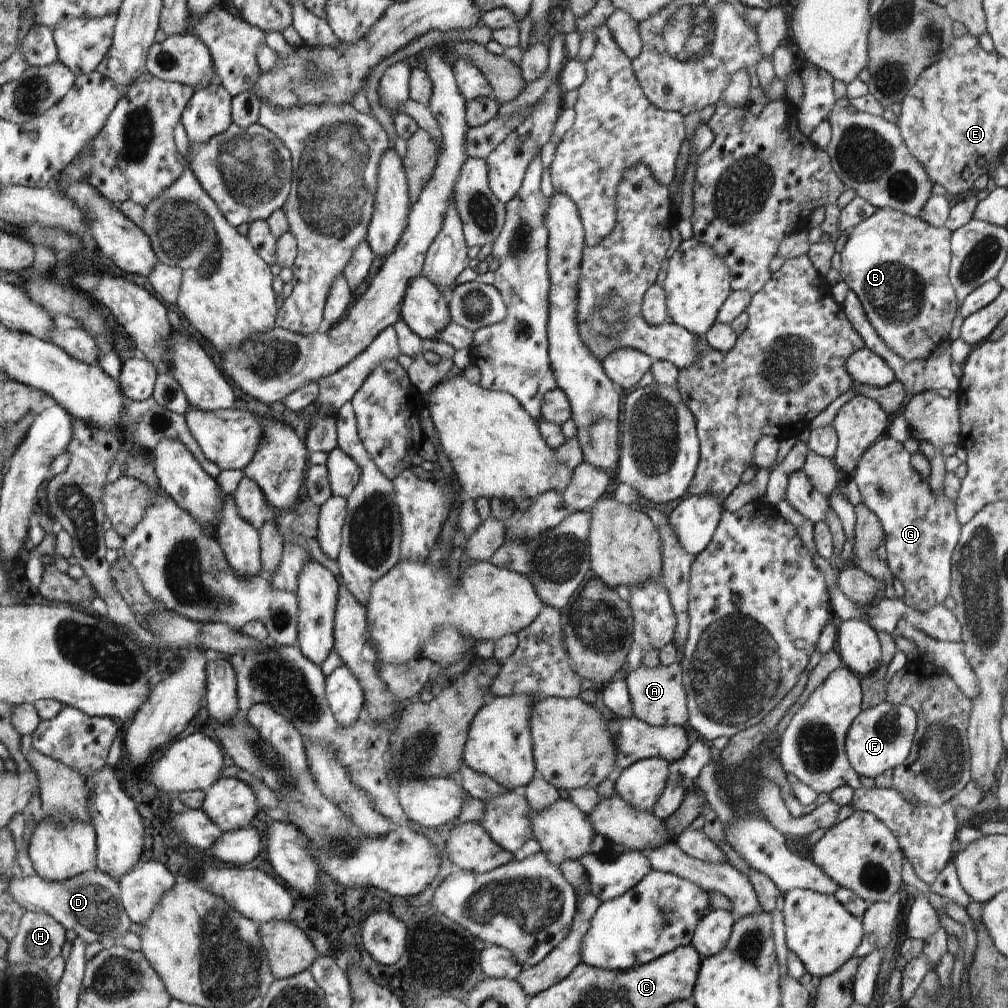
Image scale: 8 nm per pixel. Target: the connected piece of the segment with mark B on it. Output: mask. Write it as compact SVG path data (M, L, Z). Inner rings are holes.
M880 207L848 231L846 244L840 254L840 280L848 284L862 303L863 311L876 334L886 346L906 362L924 361L944 343L958 314L955 290L949 281L951 263L951 234L944 227L933 227L925 220L911 217L890 207Z

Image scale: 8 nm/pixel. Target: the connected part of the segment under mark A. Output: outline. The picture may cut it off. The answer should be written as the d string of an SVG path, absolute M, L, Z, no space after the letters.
M680 663L655 667L640 665L638 668L623 674L632 701L635 717L649 725L665 727L689 724L687 694L683 685L683 672Z

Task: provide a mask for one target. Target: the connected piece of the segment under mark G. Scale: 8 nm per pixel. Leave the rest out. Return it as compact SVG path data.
M890 435L880 438L860 457L851 476L864 503L880 521L885 534L887 565L904 586L902 600L922 612L943 605L951 596L951 556L961 535L954 512L938 518L936 494L912 466L911 454Z

